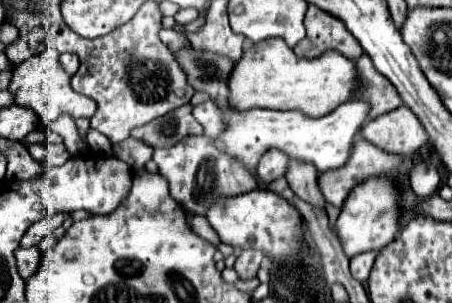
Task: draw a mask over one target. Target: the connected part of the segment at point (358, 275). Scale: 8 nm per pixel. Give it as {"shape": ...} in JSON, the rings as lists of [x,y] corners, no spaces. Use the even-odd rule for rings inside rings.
{"shape":[[[375,251],[361,253],[361,255],[353,257],[353,259],[351,259],[351,275],[353,275],[357,281],[365,283],[365,281],[369,279],[369,273],[371,273],[371,267],[373,267],[373,263],[375,263],[375,257],[377,257]]]}

